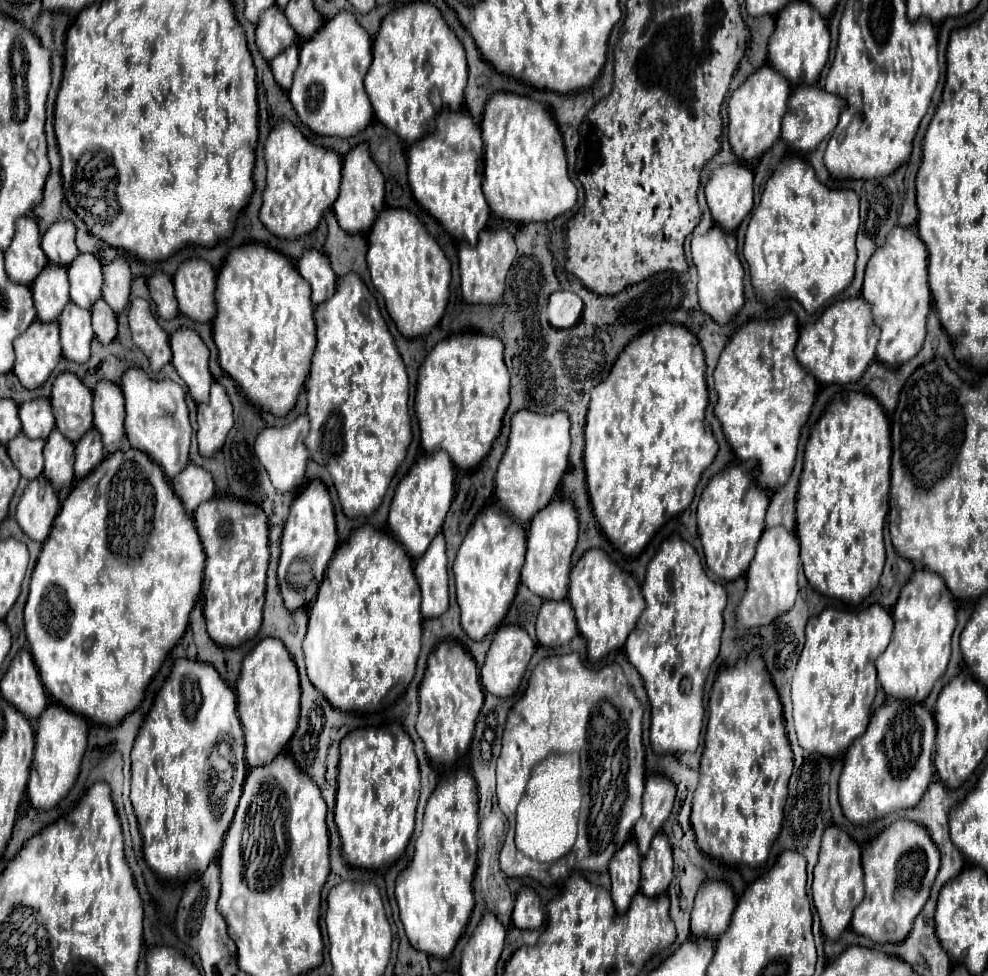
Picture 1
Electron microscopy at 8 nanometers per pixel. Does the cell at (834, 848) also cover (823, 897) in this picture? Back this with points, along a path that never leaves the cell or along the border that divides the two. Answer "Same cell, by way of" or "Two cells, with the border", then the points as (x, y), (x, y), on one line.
Same cell, by way of (822, 875), (820, 890)

